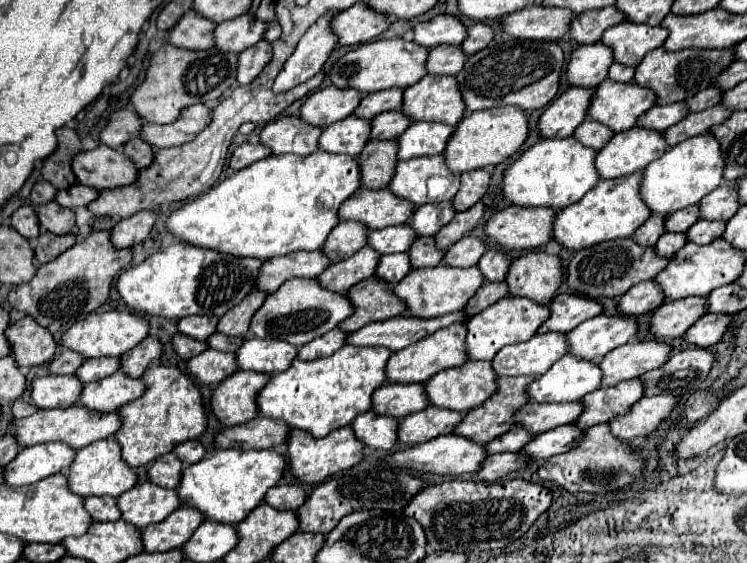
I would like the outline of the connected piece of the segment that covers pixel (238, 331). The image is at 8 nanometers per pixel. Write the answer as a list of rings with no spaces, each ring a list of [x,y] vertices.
[[[255,290],[251,292],[239,306],[231,308],[217,326],[217,332],[223,332],[227,336],[247,336],[249,334],[249,324],[253,314],[261,308],[261,304],[265,302],[269,294],[263,290]]]

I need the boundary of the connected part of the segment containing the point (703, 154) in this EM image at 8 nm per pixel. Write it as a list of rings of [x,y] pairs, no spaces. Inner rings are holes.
[[[711,132],[697,134],[685,142],[669,148],[665,156],[651,162],[643,170],[641,196],[645,202],[649,202],[649,208],[653,214],[661,214],[661,212],[673,214],[681,208],[699,204],[703,196],[713,192],[723,180],[723,170],[725,170],[725,160],[721,154],[719,140]]]

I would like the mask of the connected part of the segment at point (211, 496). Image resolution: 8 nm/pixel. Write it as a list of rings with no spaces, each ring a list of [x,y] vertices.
[[[217,450],[185,468],[177,492],[183,504],[201,510],[205,518],[237,524],[263,502],[267,490],[283,478],[283,470],[285,458],[275,450]]]

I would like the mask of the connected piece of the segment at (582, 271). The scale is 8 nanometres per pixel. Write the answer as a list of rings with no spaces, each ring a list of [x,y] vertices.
[[[617,238],[575,252],[567,268],[567,284],[579,296],[617,298],[623,296],[631,286],[655,278],[667,264],[669,258],[659,256],[655,248],[643,248],[633,238]]]

